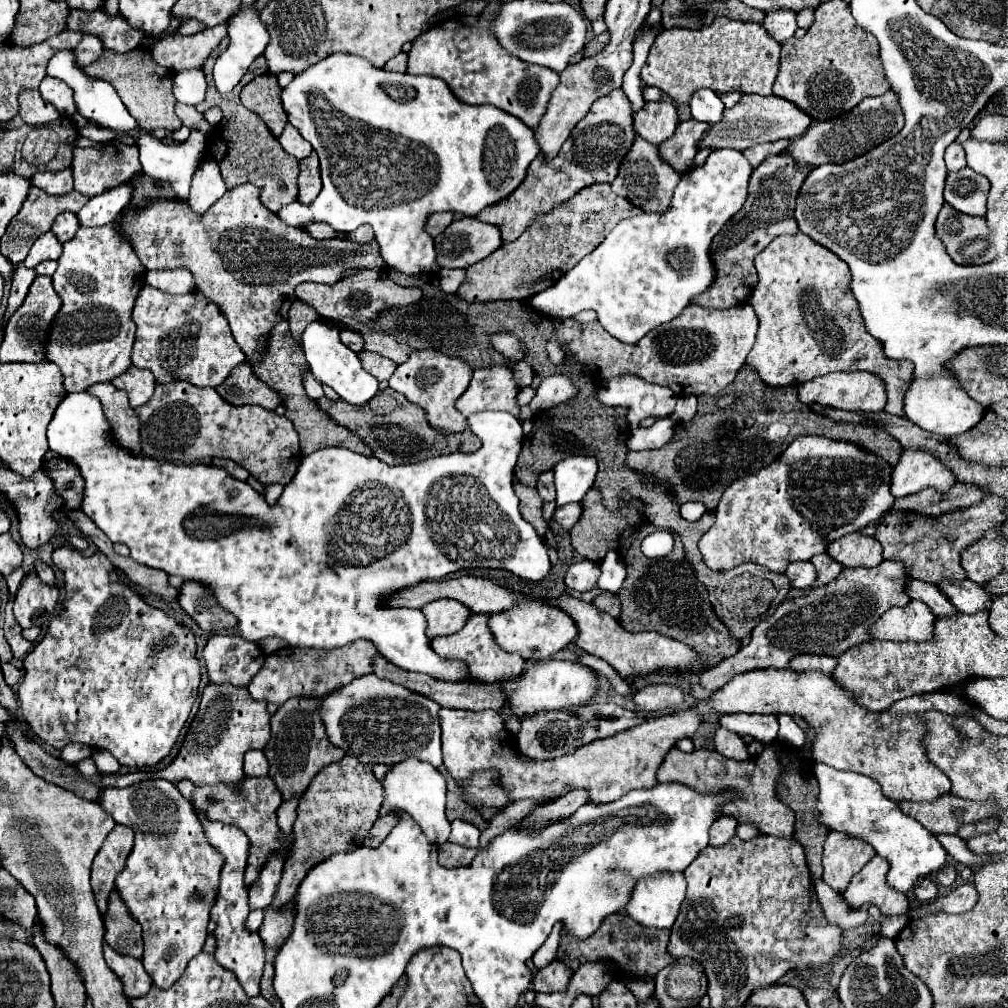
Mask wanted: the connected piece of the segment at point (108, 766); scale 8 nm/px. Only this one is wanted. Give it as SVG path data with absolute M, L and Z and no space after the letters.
M93 751L93 761L97 771L103 771L103 775L115 775L121 769L119 761L115 761L115 757L107 751Z

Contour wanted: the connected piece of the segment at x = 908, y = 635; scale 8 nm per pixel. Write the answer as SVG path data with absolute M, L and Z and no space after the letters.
M909 601L905 607L891 607L869 629L871 639L881 641L929 641L933 637L933 611L921 601Z

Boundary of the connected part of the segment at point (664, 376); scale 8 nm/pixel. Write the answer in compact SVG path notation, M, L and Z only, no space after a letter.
M689 305L671 323L649 331L639 343L627 345L603 331L601 323L579 325L573 319L555 319L555 333L547 351L553 363L563 363L563 347L569 347L573 359L587 363L599 379L633 373L649 383L669 387L677 397L719 395L745 365L745 357L755 343L757 325L759 321L751 305L737 305L725 311Z

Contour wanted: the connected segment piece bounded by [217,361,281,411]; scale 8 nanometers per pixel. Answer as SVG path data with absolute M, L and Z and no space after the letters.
M245 361L229 373L229 379L217 387L217 393L231 405L259 405L269 411L281 405L281 397L267 383L257 379Z

